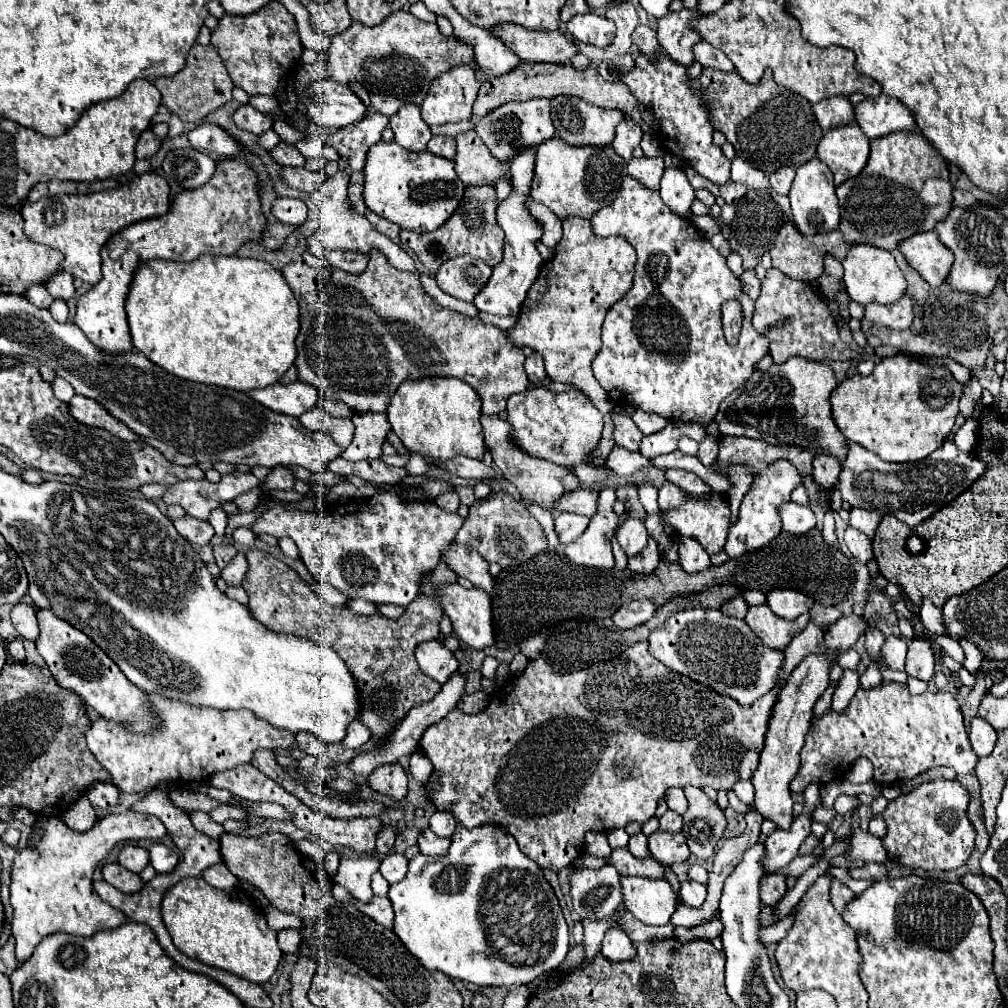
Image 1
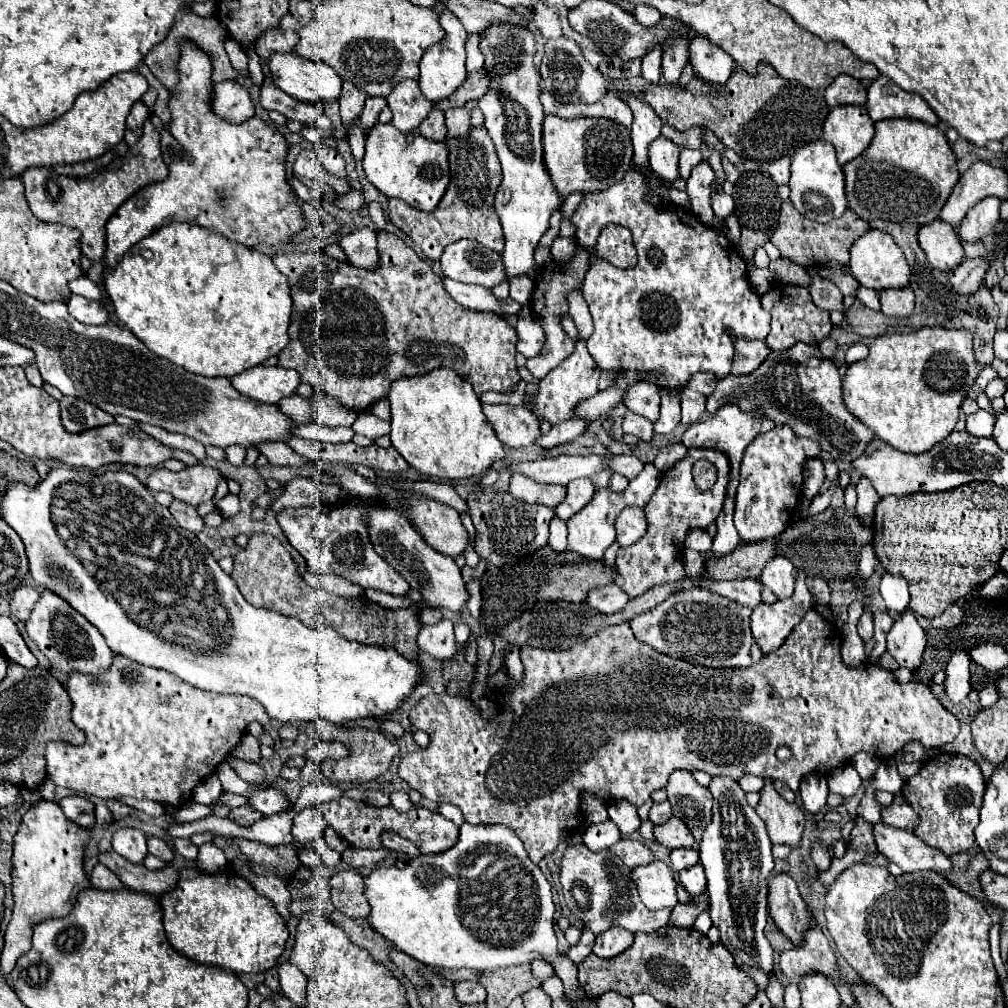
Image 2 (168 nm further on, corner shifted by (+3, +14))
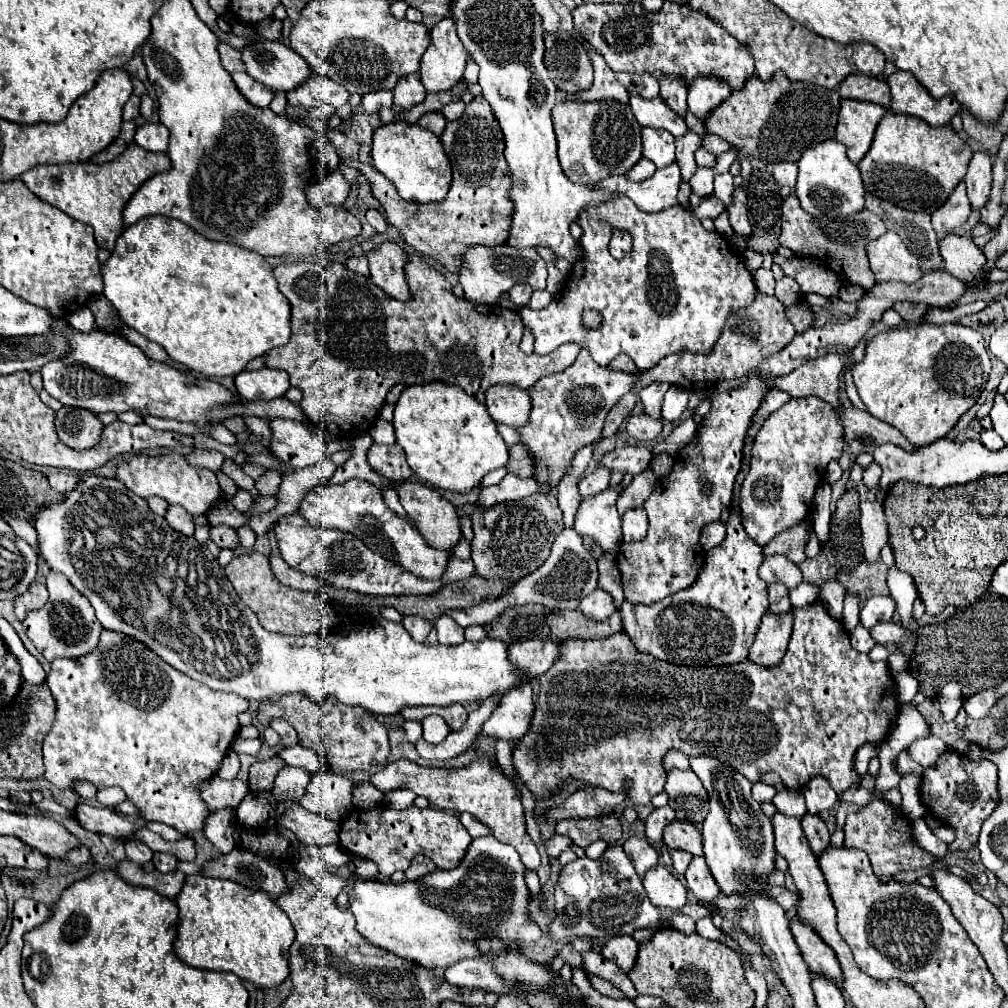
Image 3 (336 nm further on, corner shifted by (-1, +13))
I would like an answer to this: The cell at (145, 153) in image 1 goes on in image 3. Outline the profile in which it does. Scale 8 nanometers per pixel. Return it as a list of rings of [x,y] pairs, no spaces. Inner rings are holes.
[[[132,94],[124,106],[124,120],[136,120],[138,116],[140,116],[140,98]]]

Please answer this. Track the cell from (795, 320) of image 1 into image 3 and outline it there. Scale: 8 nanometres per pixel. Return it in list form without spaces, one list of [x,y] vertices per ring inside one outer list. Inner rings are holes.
[[[802,300],[794,306],[786,306],[784,312],[786,312],[788,322],[792,322],[792,326],[796,328],[798,334],[800,334],[800,330],[812,328],[814,322],[816,322],[816,314],[814,314],[814,310],[810,308],[810,304],[806,300]]]

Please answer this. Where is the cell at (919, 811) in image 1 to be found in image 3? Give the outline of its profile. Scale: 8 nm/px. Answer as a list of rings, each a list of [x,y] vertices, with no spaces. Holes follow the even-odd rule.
[[[954,750],[944,752],[934,766],[926,768],[922,774],[920,794],[924,804],[932,810],[934,816],[946,822],[946,826],[956,830],[956,838],[952,844],[948,844],[950,852],[964,850],[976,846],[980,826],[982,822],[992,814],[998,802],[998,790],[996,790],[996,766],[990,760],[968,760],[964,754],[958,754]]]

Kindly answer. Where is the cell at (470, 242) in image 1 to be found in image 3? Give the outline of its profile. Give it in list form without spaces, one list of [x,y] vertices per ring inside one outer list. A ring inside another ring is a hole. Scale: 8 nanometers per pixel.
[[[474,98],[472,104],[466,106],[460,120],[448,122],[440,140],[454,172],[450,192],[440,204],[408,202],[400,198],[396,188],[372,166],[354,162],[350,158],[344,158],[344,162],[368,178],[376,200],[384,206],[388,222],[400,232],[400,238],[408,246],[412,246],[424,256],[436,258],[436,262],[440,262],[450,272],[458,272],[460,258],[470,246],[506,244],[512,214],[508,188],[512,180],[504,158],[504,138],[500,126],[484,98]]]

